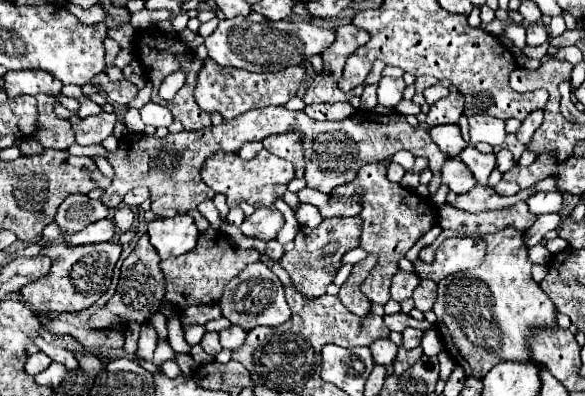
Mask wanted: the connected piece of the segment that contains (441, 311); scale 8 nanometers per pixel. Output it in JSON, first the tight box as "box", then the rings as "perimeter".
{"box":[434,227,558,379],"perimeter":[[[506,227],[494,235],[486,235],[484,241],[488,243],[488,251],[482,265],[478,265],[474,271],[452,273],[442,281],[438,281],[438,299],[434,305],[434,313],[438,317],[436,329],[442,333],[446,351],[450,353],[454,363],[462,367],[466,377],[476,377],[476,379],[482,379],[492,369],[492,365],[496,365],[496,359],[512,359],[518,363],[534,361],[528,343],[530,333],[534,329],[558,327],[554,303],[532,281],[530,275],[532,263],[528,261],[528,249],[524,245],[523,235],[518,235],[518,231],[513,227]]]}

